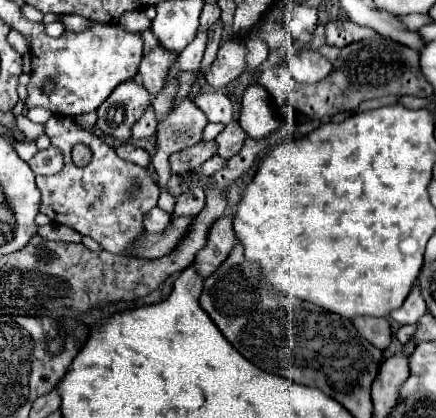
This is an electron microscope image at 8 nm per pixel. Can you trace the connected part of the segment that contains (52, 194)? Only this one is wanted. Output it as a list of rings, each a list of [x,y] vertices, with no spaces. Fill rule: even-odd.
[[[52,116],[46,122],[46,134],[52,146],[64,152],[64,168],[54,176],[36,176],[36,186],[42,192],[40,212],[52,222],[68,226],[82,236],[94,238],[102,250],[112,254],[128,254],[128,246],[140,238],[144,232],[142,218],[158,202],[158,186],[152,180],[148,168],[136,166],[118,158],[116,150],[104,140],[76,128],[68,116]],[[76,144],[86,144],[92,150],[92,160],[86,166],[76,166],[72,162],[72,148]],[[142,182],[136,196],[132,196],[132,184]]]

